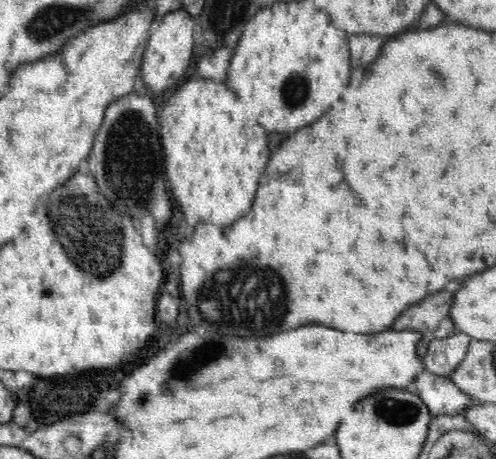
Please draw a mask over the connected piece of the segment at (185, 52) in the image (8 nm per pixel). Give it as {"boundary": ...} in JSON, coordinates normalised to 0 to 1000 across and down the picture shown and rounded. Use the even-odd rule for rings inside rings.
{"boundary":[[[365,13],[361,20],[319,39],[313,54],[306,57],[282,153],[288,187],[298,200],[319,205],[319,200],[339,196],[339,187],[347,187],[375,157],[379,135],[383,135],[383,118],[391,105],[391,78],[387,76],[391,41]]]}

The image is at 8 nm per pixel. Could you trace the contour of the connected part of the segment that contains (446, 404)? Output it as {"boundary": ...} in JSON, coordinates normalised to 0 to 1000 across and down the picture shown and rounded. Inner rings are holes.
{"boundary":[[[867,808],[851,810],[831,852],[859,878],[871,906],[931,902],[944,885],[964,878],[927,852],[905,821],[883,819]]]}

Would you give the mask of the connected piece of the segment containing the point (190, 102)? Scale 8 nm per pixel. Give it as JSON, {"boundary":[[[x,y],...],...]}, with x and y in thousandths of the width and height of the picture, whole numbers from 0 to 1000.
{"boundary":[[[391,170],[367,183],[331,227],[323,251],[323,296],[335,340],[335,379],[347,423],[371,462],[383,462],[435,492],[460,492],[504,458],[520,392],[540,353],[540,305],[520,266],[504,261],[504,244],[476,214],[460,183]]]}

